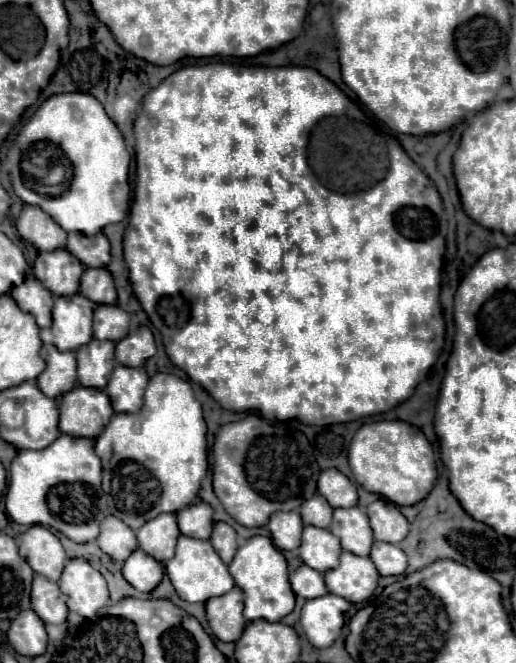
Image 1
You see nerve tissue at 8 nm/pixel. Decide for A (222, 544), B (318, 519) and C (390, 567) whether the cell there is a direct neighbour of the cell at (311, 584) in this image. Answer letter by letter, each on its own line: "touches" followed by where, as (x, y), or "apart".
A: apart
B: apart
C: apart

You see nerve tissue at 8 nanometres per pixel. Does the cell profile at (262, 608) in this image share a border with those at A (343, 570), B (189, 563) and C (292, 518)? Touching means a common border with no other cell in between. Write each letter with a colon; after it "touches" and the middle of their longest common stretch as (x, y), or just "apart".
A: apart
B: touches (231, 575)
C: touches (275, 545)

